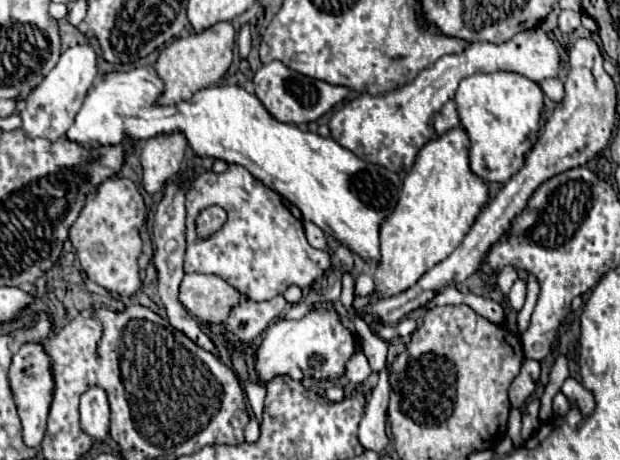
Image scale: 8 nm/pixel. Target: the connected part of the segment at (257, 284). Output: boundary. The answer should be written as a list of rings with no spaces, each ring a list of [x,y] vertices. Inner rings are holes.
[[[229,164],[229,168],[221,174],[205,172],[197,176],[191,186],[187,188],[187,254],[185,254],[185,272],[197,272],[197,274],[215,274],[221,276],[225,282],[229,282],[239,292],[247,294],[251,300],[263,302],[271,300],[277,294],[283,294],[287,286],[297,284],[303,290],[309,290],[313,282],[331,266],[329,254],[325,250],[313,248],[303,230],[301,212],[297,206],[281,198],[275,190],[267,188],[263,182],[259,182],[249,170],[245,170],[239,164]],[[209,206],[221,206],[227,212],[227,222],[221,226],[221,230],[213,232],[209,238],[199,238],[195,224],[197,214]]]

